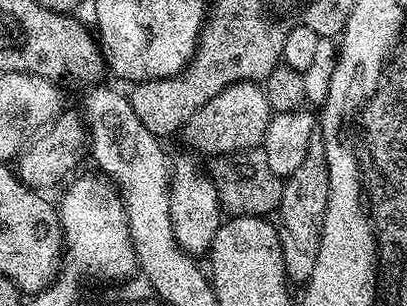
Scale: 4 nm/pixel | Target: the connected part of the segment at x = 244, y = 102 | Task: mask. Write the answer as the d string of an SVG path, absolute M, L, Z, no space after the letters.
M237 82L208 100L204 108L200 108L186 121L184 135L186 134L187 144L191 146L187 147L199 155L210 154L209 156L240 154L243 150L253 150L261 147L262 137L271 117L272 111L265 89L257 82Z

